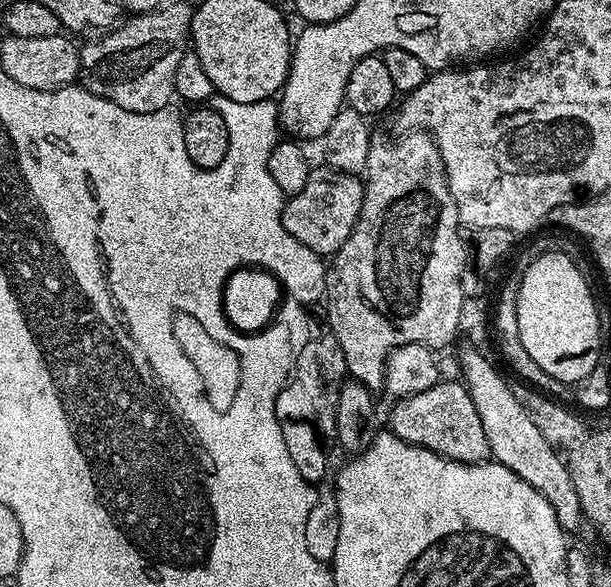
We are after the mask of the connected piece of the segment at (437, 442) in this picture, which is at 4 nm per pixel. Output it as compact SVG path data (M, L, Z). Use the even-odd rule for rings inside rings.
M444 381L432 385L428 390L399 399L390 412L389 431L399 436L404 442L415 444L421 448L432 450L445 460L455 460L461 464L480 464L491 459L488 438L484 435L484 425L480 422L480 414L476 414L476 406L472 406L472 398L465 384L459 381Z

